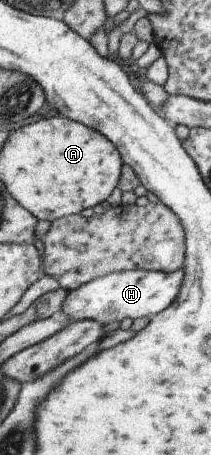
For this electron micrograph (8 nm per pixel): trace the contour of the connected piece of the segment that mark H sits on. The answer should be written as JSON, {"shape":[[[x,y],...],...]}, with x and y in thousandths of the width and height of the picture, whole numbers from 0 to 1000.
{"shape":[[[858,589],[829,600],[777,596],[687,596],[682,591],[592,593],[564,600],[526,600],[498,609],[464,609],[403,622],[365,635],[327,637],[327,653],[308,657],[308,670],[289,684],[327,701],[393,705],[441,701],[488,714],[540,705],[583,705],[602,697],[678,701],[730,699],[763,684],[810,675],[863,644],[877,626],[882,596]]]}

